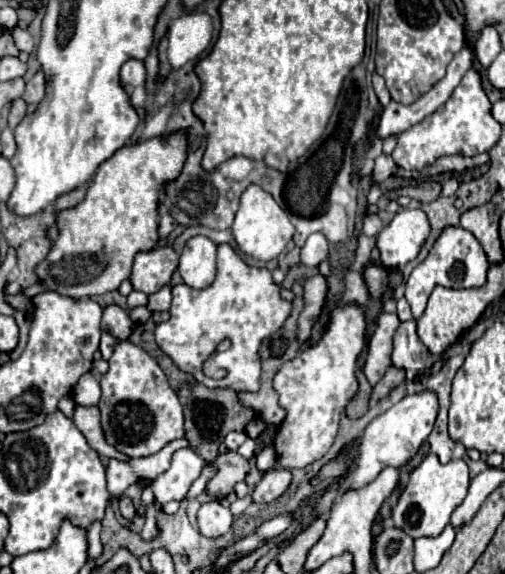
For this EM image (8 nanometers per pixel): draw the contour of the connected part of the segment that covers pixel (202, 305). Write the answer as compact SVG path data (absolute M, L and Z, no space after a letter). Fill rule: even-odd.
M220 244L218 274L208 288L194 290L186 284L172 286L172 306L168 310L170 318L156 328L156 344L174 360L182 372L192 374L206 388L256 392L260 386L260 360L256 354L258 346L264 338L280 330L280 326L290 316L290 310L292 304L280 298L278 286L272 282L272 274L266 268L252 268L244 264L228 244ZM224 338L232 342L228 348L228 374L222 380L212 380L204 376L202 362Z

